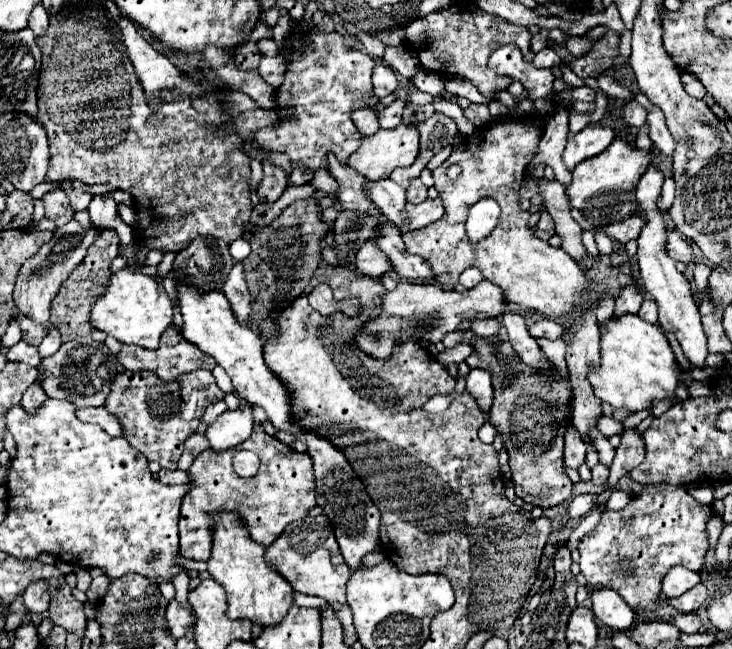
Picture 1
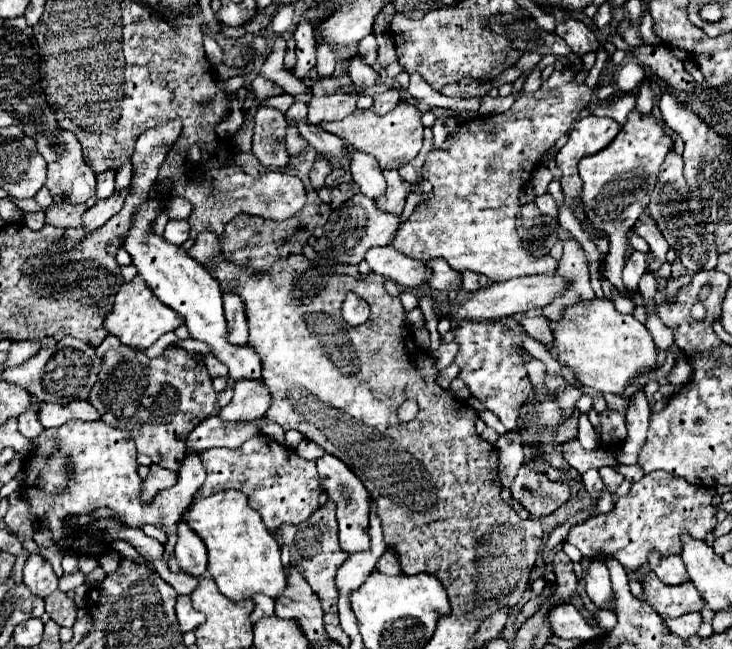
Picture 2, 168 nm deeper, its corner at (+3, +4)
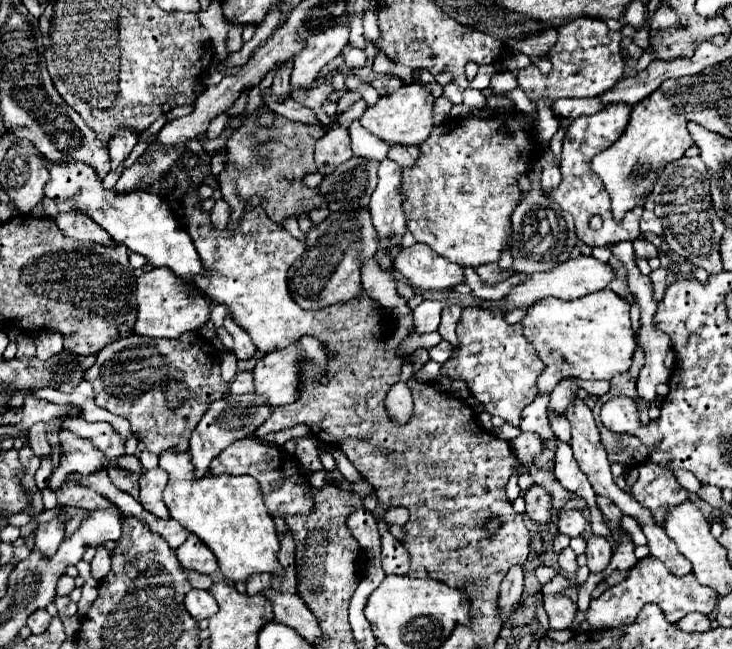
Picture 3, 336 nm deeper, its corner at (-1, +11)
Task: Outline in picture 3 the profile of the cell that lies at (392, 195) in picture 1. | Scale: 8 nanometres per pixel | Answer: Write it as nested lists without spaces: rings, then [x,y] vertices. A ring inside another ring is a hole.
[[[358,121],[350,125],[350,137],[352,137],[352,151],[356,157],[364,157],[370,161],[384,161],[388,155],[388,145],[368,133]]]

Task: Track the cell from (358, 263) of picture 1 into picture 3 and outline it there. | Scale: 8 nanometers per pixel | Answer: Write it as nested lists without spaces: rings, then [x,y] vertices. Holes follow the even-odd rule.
[[[424,243],[404,247],[392,259],[392,267],[416,289],[452,289],[462,283],[462,267],[440,257]]]

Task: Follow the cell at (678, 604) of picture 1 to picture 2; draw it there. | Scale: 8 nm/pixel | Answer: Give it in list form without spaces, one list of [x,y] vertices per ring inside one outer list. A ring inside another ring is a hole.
[[[648,572],[642,578],[642,586],[642,600],[648,602],[662,618],[678,618],[682,614],[700,612],[704,608],[704,600],[692,582],[668,586],[662,584],[654,572]]]

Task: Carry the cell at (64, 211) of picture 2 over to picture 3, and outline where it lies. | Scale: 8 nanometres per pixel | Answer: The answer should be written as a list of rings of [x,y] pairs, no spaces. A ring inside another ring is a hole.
[[[78,211],[60,213],[56,217],[56,225],[68,237],[76,237],[78,241],[84,241],[84,243],[102,243],[102,245],[112,245],[114,243],[110,239],[110,235],[98,223],[90,221],[90,217],[82,211],[80,213]]]

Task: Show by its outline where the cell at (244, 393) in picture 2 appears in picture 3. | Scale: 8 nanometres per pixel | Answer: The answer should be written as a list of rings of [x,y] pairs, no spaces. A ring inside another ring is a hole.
[[[304,337],[302,341],[298,341],[298,345],[290,345],[286,349],[268,353],[264,357],[258,359],[252,375],[254,375],[254,393],[266,399],[266,405],[286,405],[296,401],[298,397],[298,389],[300,389],[300,377],[298,377],[298,361],[300,359],[312,359],[316,363],[326,363],[328,355],[326,349],[320,341],[316,341],[314,337]]]

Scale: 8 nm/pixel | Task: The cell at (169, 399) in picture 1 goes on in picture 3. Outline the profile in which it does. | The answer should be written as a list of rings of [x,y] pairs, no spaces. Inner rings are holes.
[[[198,331],[184,333],[176,339],[152,339],[140,335],[128,335],[106,345],[100,353],[96,363],[86,371],[86,381],[94,387],[96,405],[120,415],[130,421],[132,433],[150,453],[164,453],[174,449],[178,453],[188,449],[188,439],[210,403],[224,397],[228,391],[226,381],[220,377],[220,355],[212,343],[208,343]]]

